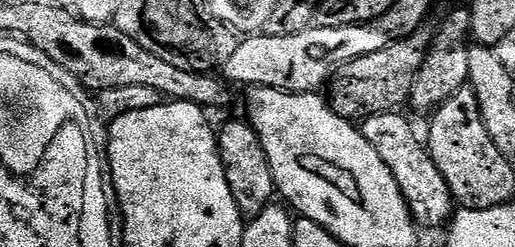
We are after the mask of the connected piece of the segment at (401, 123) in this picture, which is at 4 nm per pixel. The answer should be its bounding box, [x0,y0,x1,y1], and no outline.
[358,112,454,227]

